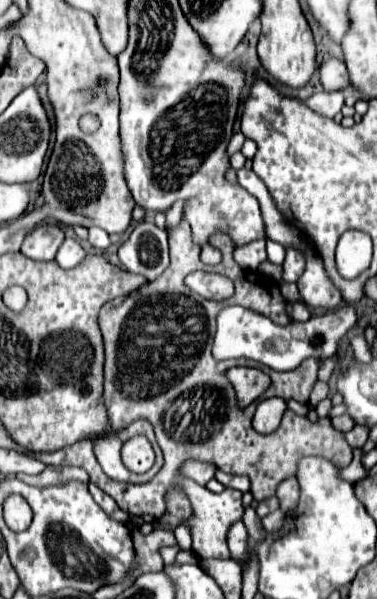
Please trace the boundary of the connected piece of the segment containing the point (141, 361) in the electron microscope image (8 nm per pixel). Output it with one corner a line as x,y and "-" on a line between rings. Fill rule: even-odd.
181,219
175,227
167,229
171,263
155,281
147,281
137,291
127,295
121,303
105,303
99,313
99,327
105,339
105,383
103,401
107,409
109,423
113,431
119,433
129,423
137,419
147,419
153,429
157,443
163,451
165,465
147,483
123,483
109,479
97,459
93,447
93,437
83,437
75,445
63,447
53,453
37,453
35,457
47,465
73,465
83,467
91,483
103,489
115,499
115,503
129,515
151,515
155,519
165,513
165,493
169,489
169,479
181,479
179,467
187,459
199,459
213,463
225,473
245,475
251,481
251,493
255,501
263,501
275,495
277,485
289,477
297,475
297,465
303,457
323,457
337,467
347,467
351,463
351,447
345,441
345,433
335,429
329,418
311,422
287,409
278,431
261,435
251,427
251,415
257,401
249,407
237,407
237,397
231,381
227,379
227,369
245,365
259,367
271,377
271,389
267,397
281,395
285,399
309,401
309,393
317,381
317,359
305,359
293,371
273,371
251,359
229,359
217,361
211,355
211,343
215,337
217,313
227,305
241,305
255,313
269,317
277,325
289,325
291,319
285,311
287,301
279,291
279,283
263,273
253,273
241,269
235,259
235,243
225,233
215,233
209,243
223,253
223,261
215,267
203,265
199,259
201,245
191,237
191,227
-
193,271
215,271
235,281
235,295
227,301
207,301
205,297
193,293
185,285
185,277

